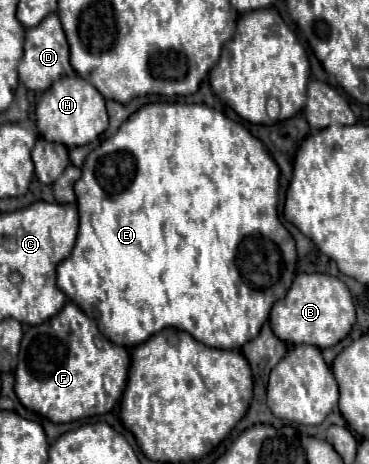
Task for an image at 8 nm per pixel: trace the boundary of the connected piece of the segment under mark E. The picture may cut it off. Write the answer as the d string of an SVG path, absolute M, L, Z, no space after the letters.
M145 103L137 109L117 133L105 139L97 149L93 149L83 165L83 175L75 183L75 195L79 205L79 233L75 247L67 259L57 265L57 287L77 303L91 319L97 321L101 333L109 341L123 345L127 349L147 341L153 333L163 327L175 327L191 333L197 341L215 347L215 349L241 349L243 343L251 341L261 325L267 321L271 305L275 299L285 297L297 267L295 239L279 221L279 167L271 159L263 141L251 135L241 123L229 119L225 113L209 105L185 105L185 103Z

